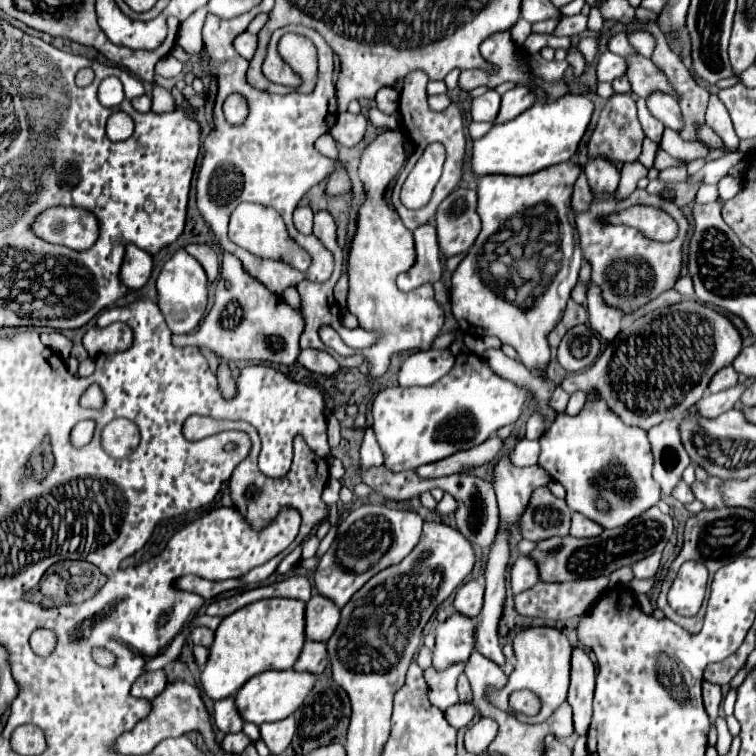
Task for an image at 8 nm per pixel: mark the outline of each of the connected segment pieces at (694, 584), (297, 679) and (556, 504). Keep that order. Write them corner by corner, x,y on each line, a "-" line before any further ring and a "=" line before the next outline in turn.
686,561
680,567
680,571
668,591
670,607
676,613
698,613
698,609
704,601
706,581
708,581
706,567
698,561
=
294,669
264,671
264,673
252,677
252,681
246,681
244,689
240,689
236,693
236,707
238,707
240,715
244,717
244,721
252,721
256,725
266,723
266,721
280,721
280,719
292,715
304,703
304,699
312,691
314,683
316,683
316,675
312,675
312,673
300,673
=
548,487
532,493
530,505
520,521
520,533
528,541
544,541
548,537
564,537
570,533
572,509
564,499
554,497

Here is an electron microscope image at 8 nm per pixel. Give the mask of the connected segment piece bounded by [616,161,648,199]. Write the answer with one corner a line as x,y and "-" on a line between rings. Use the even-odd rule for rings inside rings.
634,161
634,163
628,163
622,167
622,179
620,179
620,185
616,189
616,197
618,199
624,199
630,195
630,191
636,187
636,183
648,175
648,169
640,163
640,161

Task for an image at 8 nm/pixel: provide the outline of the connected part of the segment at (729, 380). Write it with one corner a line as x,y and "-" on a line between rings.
728,365
728,367
720,369
720,373
716,373
716,377
712,377
712,381
708,383
708,391
718,393
722,389
728,389
728,387
736,385
736,383
738,383
738,373
734,371
732,365

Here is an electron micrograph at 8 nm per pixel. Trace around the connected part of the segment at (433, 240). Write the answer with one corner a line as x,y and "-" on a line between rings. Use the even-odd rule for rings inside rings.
432,223
418,227
414,233
414,241
416,241
416,261
406,273
400,273
400,287
406,291
416,289
424,283
436,283
442,277
436,227

